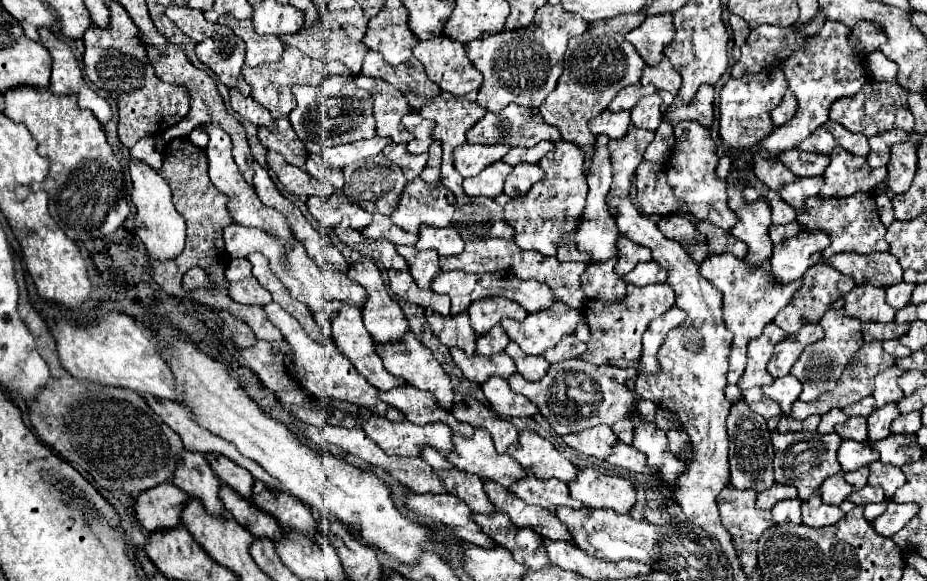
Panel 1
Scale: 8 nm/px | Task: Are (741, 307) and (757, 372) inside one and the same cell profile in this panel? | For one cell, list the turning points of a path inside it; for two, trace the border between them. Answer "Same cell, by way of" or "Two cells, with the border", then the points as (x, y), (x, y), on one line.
Two cells, with the border (742, 391), (737, 386), (737, 382), (741, 379), (746, 368), (748, 343), (753, 338), (759, 337), (767, 324), (774, 322)

